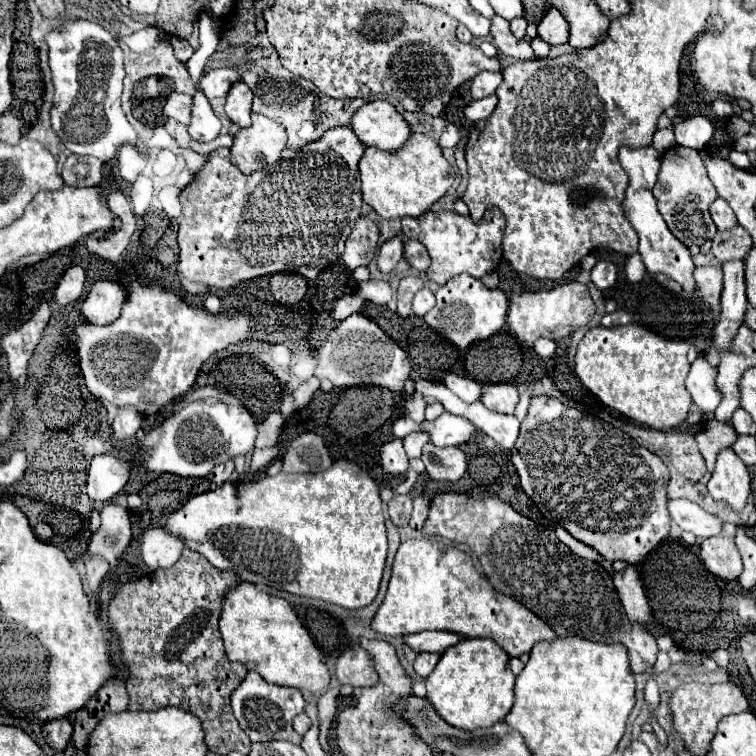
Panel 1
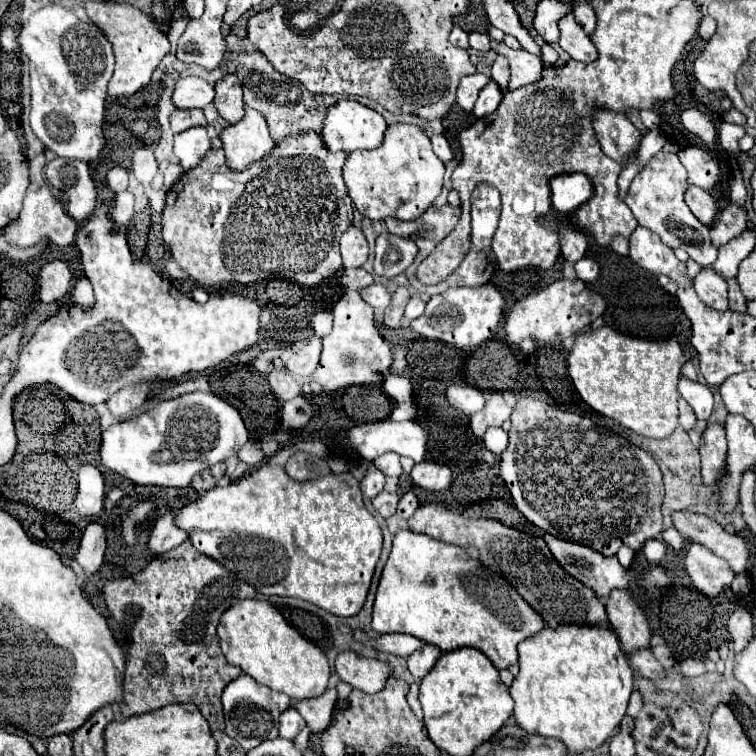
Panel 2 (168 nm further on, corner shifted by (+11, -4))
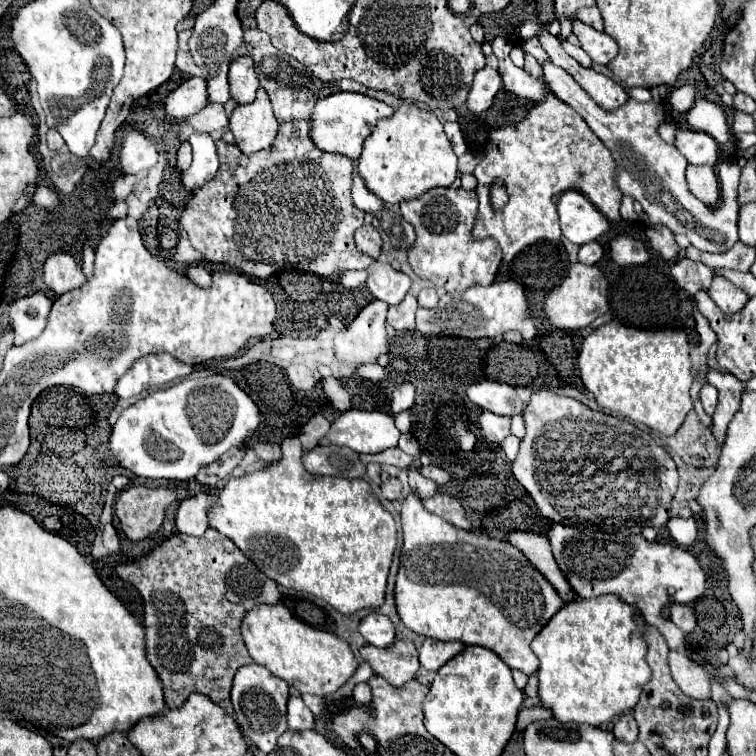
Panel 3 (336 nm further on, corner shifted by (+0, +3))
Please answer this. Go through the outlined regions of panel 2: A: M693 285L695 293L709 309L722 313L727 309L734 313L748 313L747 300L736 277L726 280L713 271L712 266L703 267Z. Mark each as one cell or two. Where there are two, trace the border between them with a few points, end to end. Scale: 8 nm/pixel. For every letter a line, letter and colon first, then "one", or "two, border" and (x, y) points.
A: two, border (727, 280), (725, 283), (727, 286), (729, 308)

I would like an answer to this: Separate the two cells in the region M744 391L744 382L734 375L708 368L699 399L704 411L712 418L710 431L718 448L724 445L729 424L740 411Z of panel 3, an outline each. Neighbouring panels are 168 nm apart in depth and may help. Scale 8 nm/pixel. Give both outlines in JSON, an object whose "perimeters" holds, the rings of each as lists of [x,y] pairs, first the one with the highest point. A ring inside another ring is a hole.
{"perimeters":[[[[708,368],[705,382],[711,383],[718,390],[719,398],[716,410],[711,415],[710,431],[718,448],[722,448],[726,440],[726,433],[733,416],[740,411],[742,394],[745,391],[743,381],[734,375],[721,370]]],[[[704,382],[702,388],[699,391],[699,399],[704,411],[706,411],[708,416],[711,416],[716,410],[718,398],[719,394],[716,387],[713,387],[711,383]]]]}

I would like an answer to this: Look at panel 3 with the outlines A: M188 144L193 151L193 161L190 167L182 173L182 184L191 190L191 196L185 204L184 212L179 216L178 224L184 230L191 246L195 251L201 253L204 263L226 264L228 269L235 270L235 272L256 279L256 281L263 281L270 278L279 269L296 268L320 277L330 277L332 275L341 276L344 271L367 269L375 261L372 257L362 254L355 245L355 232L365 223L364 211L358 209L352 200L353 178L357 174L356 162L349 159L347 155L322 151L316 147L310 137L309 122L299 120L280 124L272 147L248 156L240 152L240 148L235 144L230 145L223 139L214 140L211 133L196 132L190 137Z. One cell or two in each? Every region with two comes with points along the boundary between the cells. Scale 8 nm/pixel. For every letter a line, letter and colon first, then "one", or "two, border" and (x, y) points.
A: two, border (215, 140), (218, 157), (217, 170), (204, 184), (191, 190)

